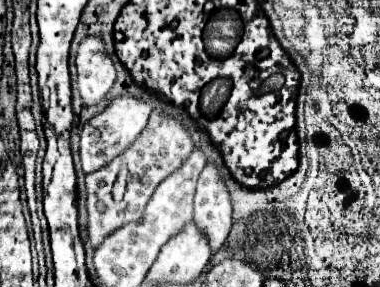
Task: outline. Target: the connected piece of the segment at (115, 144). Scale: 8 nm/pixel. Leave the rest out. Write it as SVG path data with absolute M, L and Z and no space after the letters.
M117 96L113 98L103 112L99 112L97 116L93 116L81 132L81 164L83 164L83 172L95 172L99 168L103 168L105 164L109 164L115 156L119 156L121 152L127 150L127 146L131 146L131 142L141 134L141 130L145 128L149 114L151 114L153 106L147 100L135 98L135 96Z

